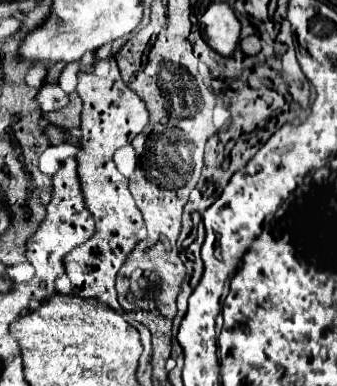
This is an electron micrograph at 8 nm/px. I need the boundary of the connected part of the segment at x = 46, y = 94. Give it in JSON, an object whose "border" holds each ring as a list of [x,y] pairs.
{"border":[[[43,84],[43,88],[37,92],[35,100],[39,102],[41,112],[61,110],[61,108],[67,106],[67,102],[69,102],[67,94],[65,94],[57,84]]]}

